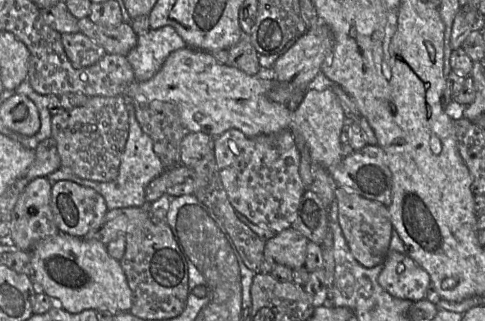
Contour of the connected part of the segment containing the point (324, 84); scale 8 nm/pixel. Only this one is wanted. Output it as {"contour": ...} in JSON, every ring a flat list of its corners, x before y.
{"contour":[[186,46,170,53,152,78,142,82,134,80,127,91,139,104,153,100,175,104,186,132,203,132,217,137,235,128,248,137,282,130,290,130,295,138,296,135,301,135,309,147,314,177,316,165,328,170,343,158,340,134,347,119,332,90,332,84,322,76,318,83,306,90,300,105,295,110,290,110,286,104,294,91,294,85,278,82,272,70,248,75,236,67,218,63,211,52]]}

